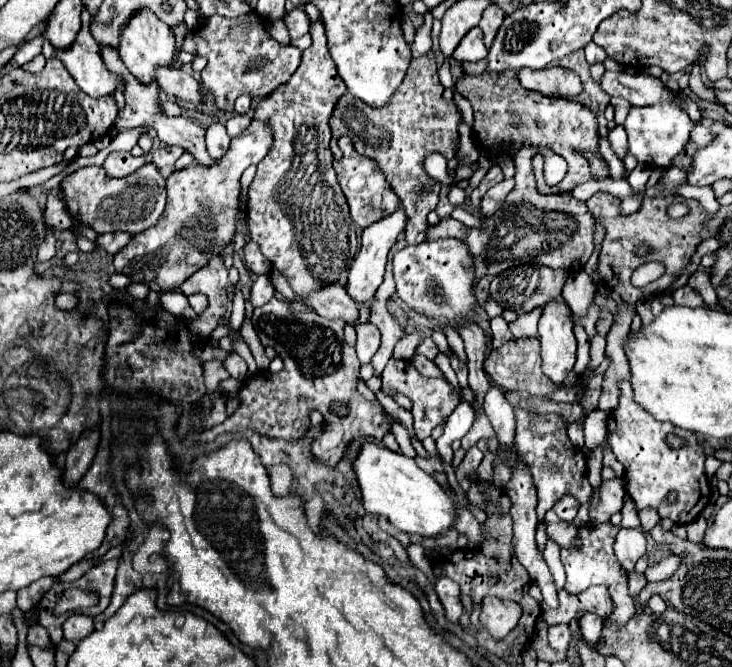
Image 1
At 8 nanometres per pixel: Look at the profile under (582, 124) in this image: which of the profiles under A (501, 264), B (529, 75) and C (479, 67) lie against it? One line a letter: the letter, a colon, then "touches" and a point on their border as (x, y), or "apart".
A: touches (534, 174)
B: touches (541, 91)
C: touches (474, 74)

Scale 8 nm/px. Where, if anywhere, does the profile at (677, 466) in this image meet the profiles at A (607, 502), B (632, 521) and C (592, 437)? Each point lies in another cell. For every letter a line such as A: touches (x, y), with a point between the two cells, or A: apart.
A: touches (624, 487)
B: touches (632, 501)
C: touches (607, 427)

